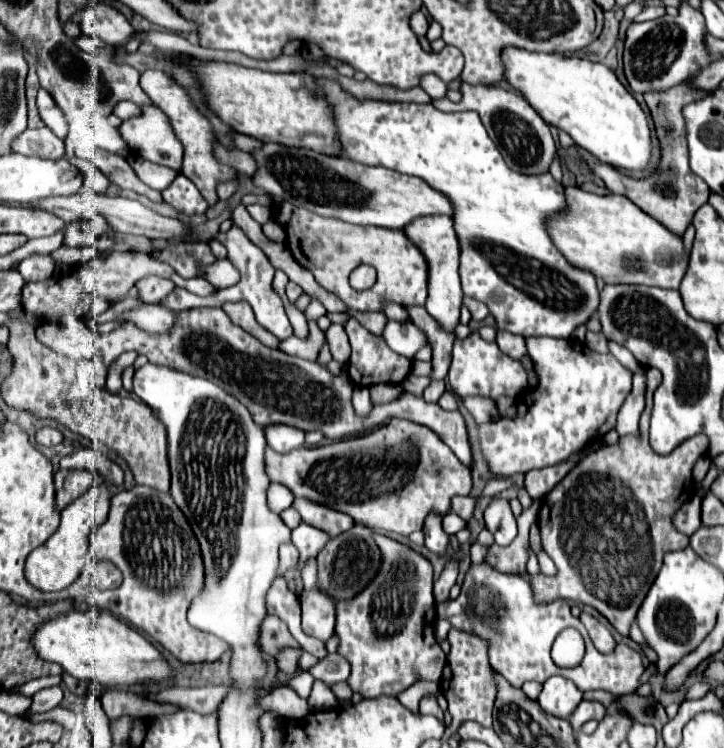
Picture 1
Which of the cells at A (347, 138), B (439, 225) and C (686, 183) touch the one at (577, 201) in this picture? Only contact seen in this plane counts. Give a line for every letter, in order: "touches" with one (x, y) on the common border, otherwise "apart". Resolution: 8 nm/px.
A: touches (556, 245)
B: apart
C: touches (646, 213)

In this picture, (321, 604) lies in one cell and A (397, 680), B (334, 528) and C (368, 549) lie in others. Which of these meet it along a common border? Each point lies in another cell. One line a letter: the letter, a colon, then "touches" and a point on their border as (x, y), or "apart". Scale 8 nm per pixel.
A: touches (335, 618)
B: apart
C: touches (325, 593)

